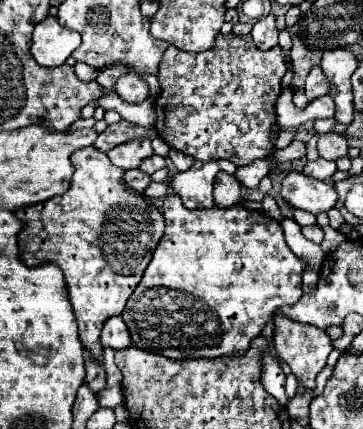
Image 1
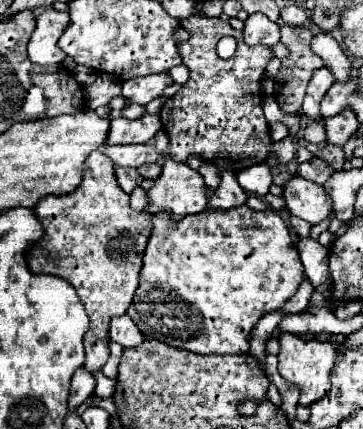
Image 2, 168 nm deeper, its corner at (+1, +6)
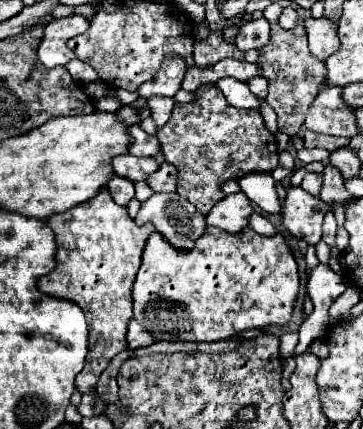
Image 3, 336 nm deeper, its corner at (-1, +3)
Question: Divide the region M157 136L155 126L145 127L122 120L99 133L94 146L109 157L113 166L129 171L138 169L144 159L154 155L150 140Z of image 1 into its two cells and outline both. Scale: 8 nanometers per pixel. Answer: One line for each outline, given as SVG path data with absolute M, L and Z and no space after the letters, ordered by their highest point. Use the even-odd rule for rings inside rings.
M125 120L108 125L95 140L94 146L103 153L113 150L113 147L134 141L150 141L157 138L155 126L145 127L128 123Z
M134 141L113 147L113 150L106 153L106 155L113 166L129 171L138 169L144 159L152 157L154 149L150 141Z

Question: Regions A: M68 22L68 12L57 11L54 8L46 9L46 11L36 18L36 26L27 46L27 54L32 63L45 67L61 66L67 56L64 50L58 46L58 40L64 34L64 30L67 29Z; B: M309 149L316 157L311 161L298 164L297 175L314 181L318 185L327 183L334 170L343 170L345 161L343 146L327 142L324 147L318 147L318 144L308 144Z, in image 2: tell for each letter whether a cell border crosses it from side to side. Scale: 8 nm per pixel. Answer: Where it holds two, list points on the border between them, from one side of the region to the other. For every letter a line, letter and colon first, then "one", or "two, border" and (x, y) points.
A: one
B: two, border (316, 157), (323, 158), (335, 169)

